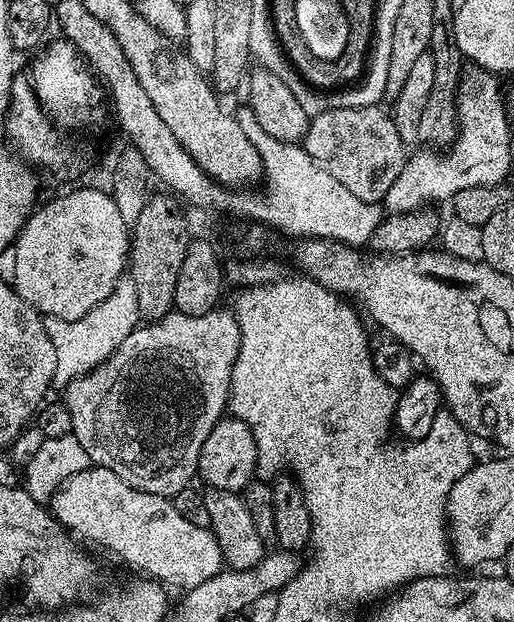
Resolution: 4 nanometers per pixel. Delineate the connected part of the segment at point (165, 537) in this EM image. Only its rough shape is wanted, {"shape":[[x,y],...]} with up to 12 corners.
{"shape":[[89,466],[51,511],[170,589],[215,578],[212,528]]}

